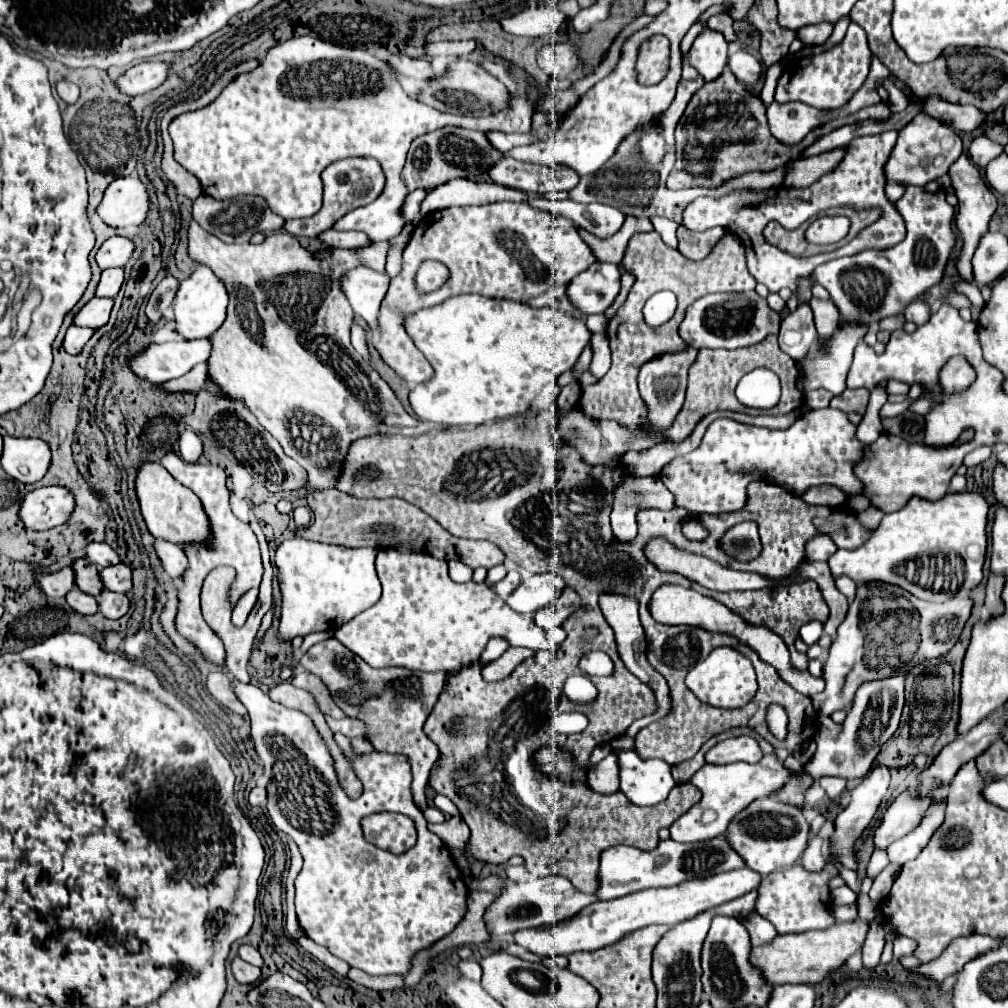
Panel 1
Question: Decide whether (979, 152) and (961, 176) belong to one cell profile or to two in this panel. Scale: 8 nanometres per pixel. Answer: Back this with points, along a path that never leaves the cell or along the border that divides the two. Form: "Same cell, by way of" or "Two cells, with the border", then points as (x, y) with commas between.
Two cells, with the border (967, 155), (972, 160), (972, 163), (976, 167), (979, 167), (982, 171)

